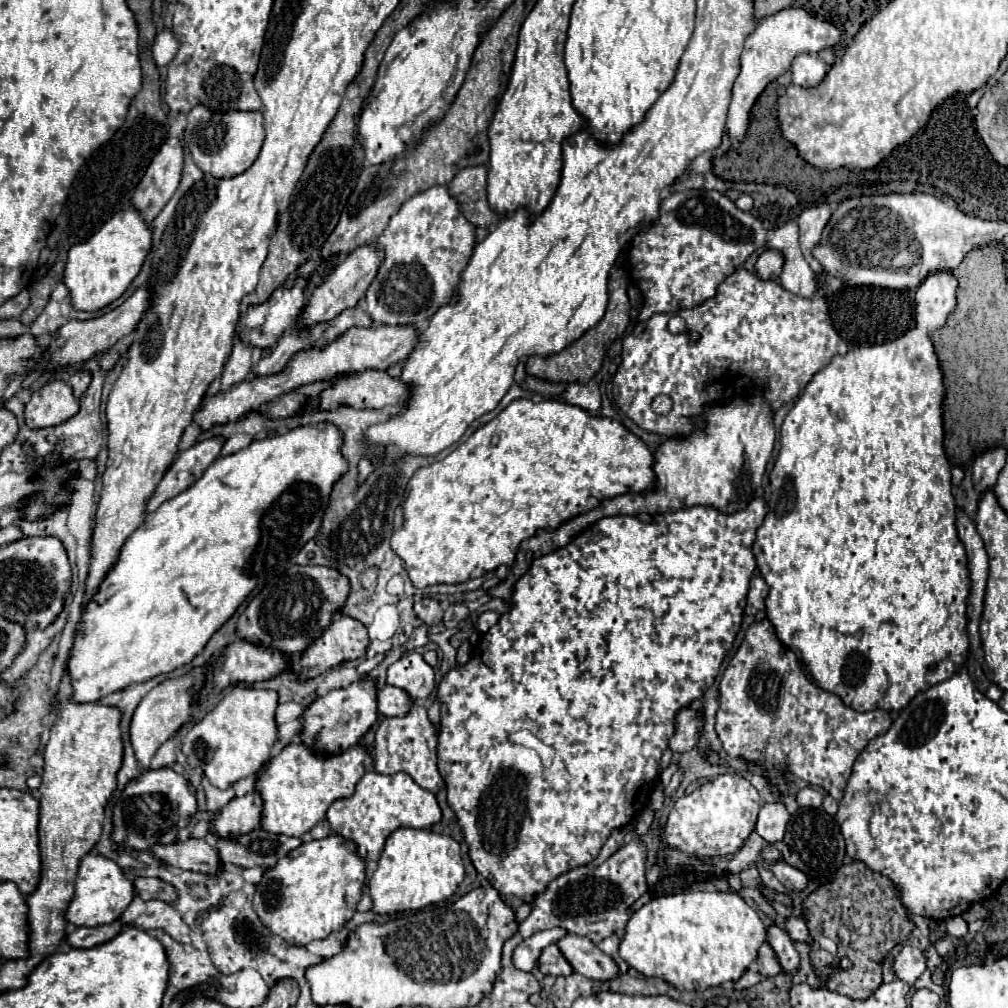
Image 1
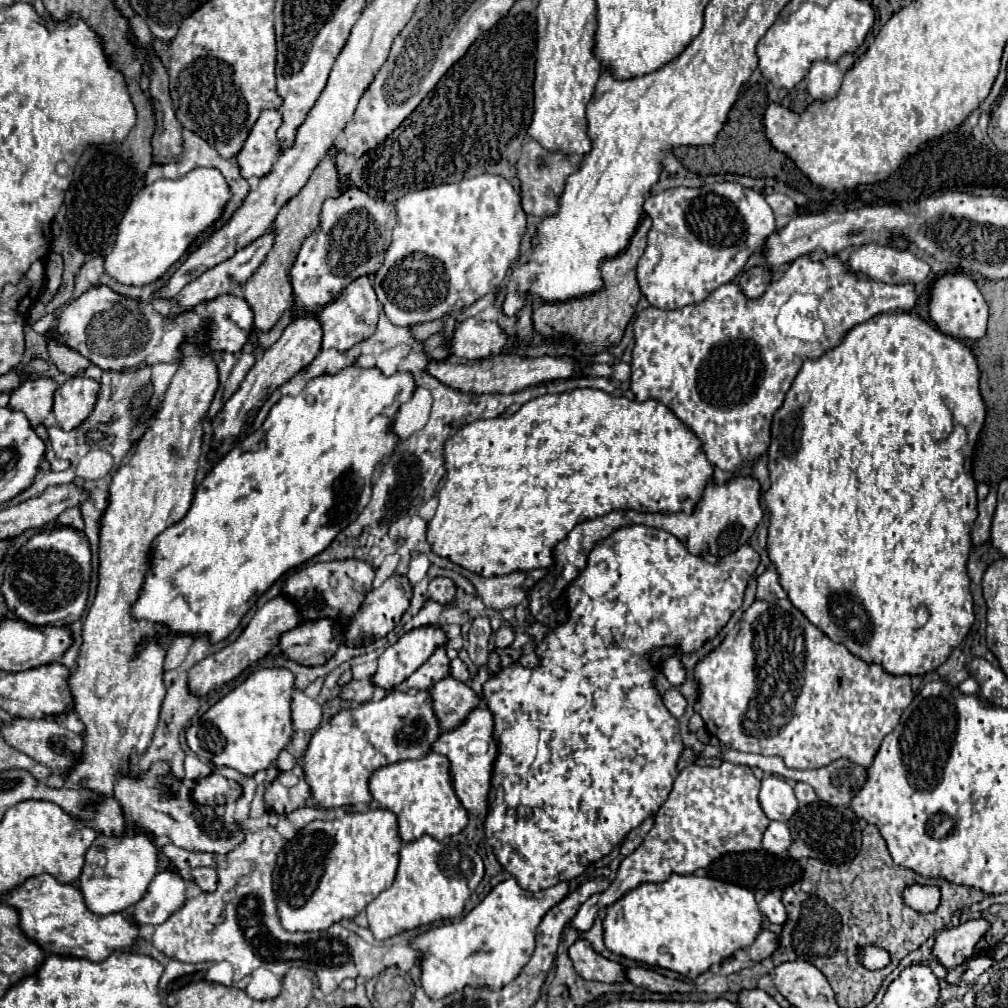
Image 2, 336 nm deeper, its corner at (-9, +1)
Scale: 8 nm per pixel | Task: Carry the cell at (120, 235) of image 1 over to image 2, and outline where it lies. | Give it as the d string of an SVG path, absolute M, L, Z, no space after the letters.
M212 167L192 169L190 173L186 173L184 177L176 181L160 179L152 185L146 185L144 189L138 191L138 195L134 195L130 207L126 209L122 217L114 249L106 257L106 263L104 263L106 273L110 273L116 281L124 285L148 285L148 283L158 281L188 251L188 247L196 241L196 237L204 233L208 227L212 227L222 217L222 211L226 203L230 201L230 197L232 197L230 185L226 183L224 175Z

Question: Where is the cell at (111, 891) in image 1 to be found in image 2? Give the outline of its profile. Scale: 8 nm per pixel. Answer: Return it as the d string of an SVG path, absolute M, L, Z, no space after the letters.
M146 833L120 837L98 835L94 845L84 855L84 867L80 875L80 891L86 907L98 915L110 915L122 913L136 905L158 873L158 853L160 849Z

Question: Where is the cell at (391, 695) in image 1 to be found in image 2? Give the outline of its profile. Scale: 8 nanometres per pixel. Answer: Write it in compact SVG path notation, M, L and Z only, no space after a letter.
M454 677L438 681L430 693L434 699L434 713L440 719L444 733L448 729L456 729L456 725L460 725L460 721L464 721L464 717L468 717L468 713L480 703L480 695L474 693L470 685Z

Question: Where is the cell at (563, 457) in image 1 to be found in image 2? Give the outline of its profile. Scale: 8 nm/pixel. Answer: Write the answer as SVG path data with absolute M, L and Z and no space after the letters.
M574 389L566 393L546 393L542 397L536 397L520 407L512 417L496 417L496 419L480 419L464 429L460 429L444 449L446 459L446 485L438 491L438 509L432 521L428 523L428 541L432 543L432 549L440 557L448 557L456 565L462 565L464 569L476 571L484 577L492 575L508 575L514 571L532 571L538 567L550 567L554 561L554 547L558 541L562 541L578 523L590 521L602 515L608 515L610 511L620 509L632 509L642 513L692 513L704 493L704 487L712 481L714 465L706 459L706 453L702 449L702 441L692 433L692 429L682 423L666 405L662 405L656 399L646 401L632 401L628 397L612 397L598 389Z

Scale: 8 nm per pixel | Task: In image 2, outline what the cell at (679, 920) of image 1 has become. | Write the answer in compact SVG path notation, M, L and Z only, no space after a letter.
M678 873L662 883L644 883L630 889L606 907L602 919L606 949L646 965L676 971L686 979L696 979L736 949L752 945L760 925L762 913L752 891L710 877Z

